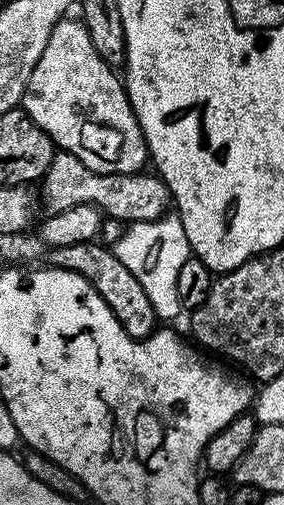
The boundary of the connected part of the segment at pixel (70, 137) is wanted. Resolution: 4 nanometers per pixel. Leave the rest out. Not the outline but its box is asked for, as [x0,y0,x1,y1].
[21,18,148,174]

